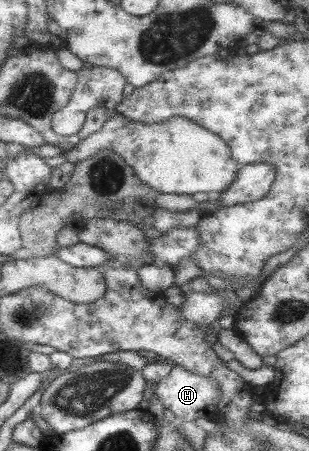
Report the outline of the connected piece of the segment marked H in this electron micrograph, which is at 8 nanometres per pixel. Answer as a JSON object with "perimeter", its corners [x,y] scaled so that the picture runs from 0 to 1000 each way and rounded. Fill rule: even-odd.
{"perimeter":[[[557,812],[544,831],[489,865],[573,936],[628,933],[706,896],[706,867],[680,836],[641,834],[570,812]]]}

